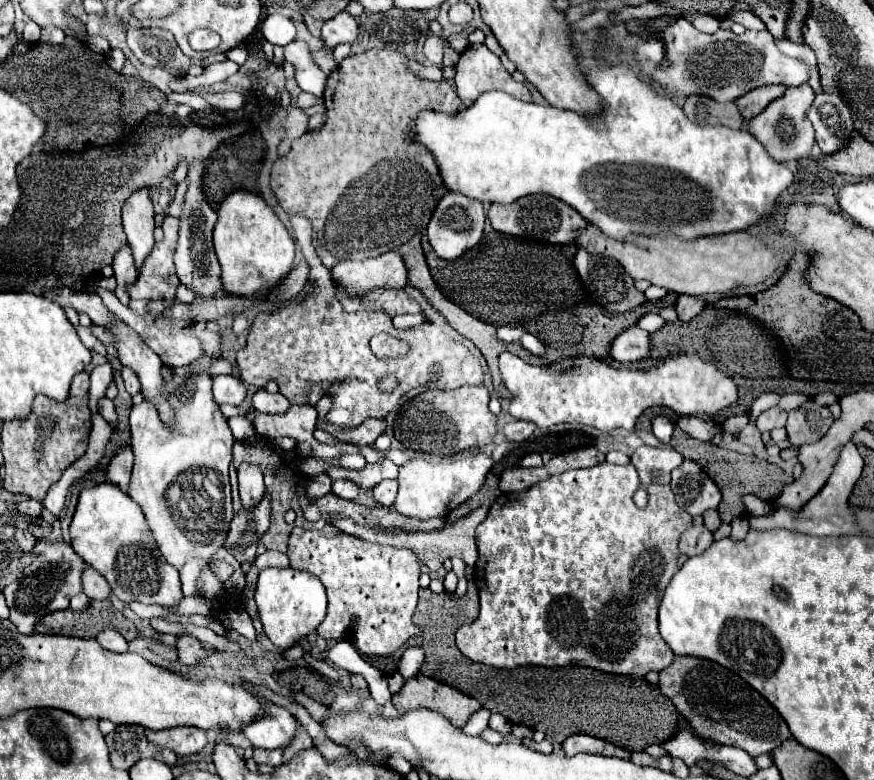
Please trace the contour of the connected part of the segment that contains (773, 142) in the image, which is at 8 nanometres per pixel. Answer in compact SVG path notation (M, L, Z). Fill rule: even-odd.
M810 85L790 87L784 97L772 101L760 115L756 115L752 121L748 121L748 131L764 145L768 155L778 163L790 163L808 159L810 151L814 147L814 129L808 121L806 113L814 101L814 91Z

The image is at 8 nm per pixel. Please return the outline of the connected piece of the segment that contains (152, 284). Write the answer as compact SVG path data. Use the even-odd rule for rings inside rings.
M166 215L162 229L164 239L154 245L152 253L148 255L148 259L140 269L136 283L128 289L128 295L132 299L146 299L146 301L156 299L164 303L174 303L176 299L180 279L176 277L172 255L178 237L178 219Z

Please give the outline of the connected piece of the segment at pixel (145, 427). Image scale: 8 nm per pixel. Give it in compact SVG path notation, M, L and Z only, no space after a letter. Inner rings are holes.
M204 355L192 365L176 367L174 381L166 383L170 403L176 409L176 429L168 429L160 421L150 401L134 405L130 413L134 471L128 495L142 507L164 559L178 569L184 595L198 595L196 579L222 547L234 515L228 481L234 437L228 419L212 399L208 375L212 361L210 355Z

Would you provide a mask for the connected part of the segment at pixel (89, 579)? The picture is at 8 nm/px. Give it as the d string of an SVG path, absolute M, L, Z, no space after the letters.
M84 565L82 587L84 587L84 593L90 599L96 599L96 601L108 599L108 595L110 595L110 587L108 587L106 579L94 567L90 567L90 565Z

